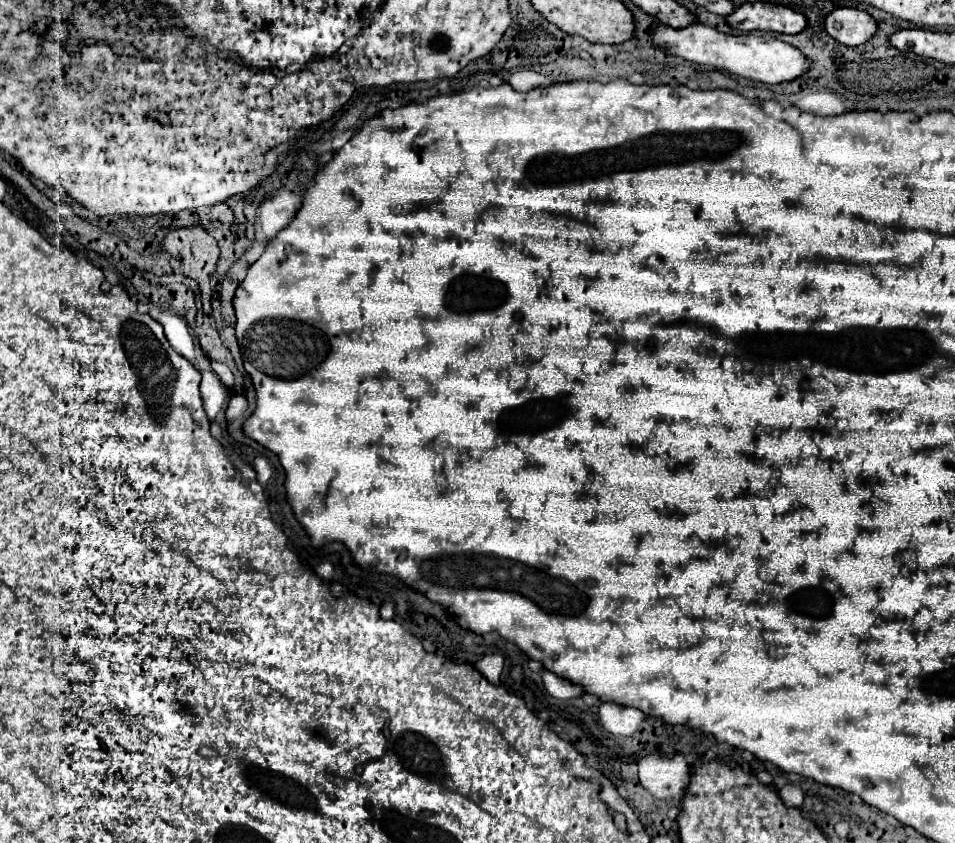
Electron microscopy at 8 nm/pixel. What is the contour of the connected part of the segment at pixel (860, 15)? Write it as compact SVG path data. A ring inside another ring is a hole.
M842 7L834 9L826 17L826 31L840 43L848 47L858 47L870 41L876 33L878 25L874 17L870 17L866 11L854 9L854 7Z

